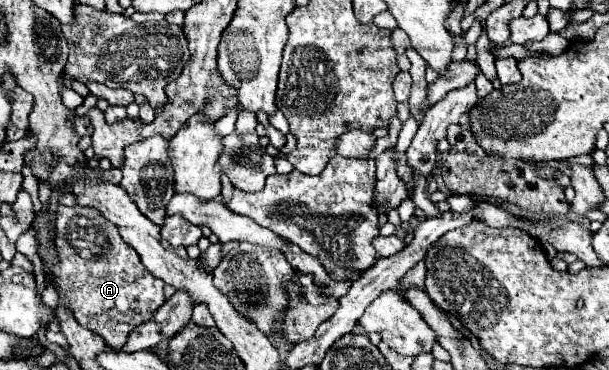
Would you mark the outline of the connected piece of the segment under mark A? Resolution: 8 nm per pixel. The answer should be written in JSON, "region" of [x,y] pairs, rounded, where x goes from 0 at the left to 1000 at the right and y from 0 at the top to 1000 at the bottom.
{"region":[[[95,557],[92,568],[92,686],[99,697],[95,719],[85,730],[89,768],[95,773],[102,827],[108,827],[125,870],[158,903],[164,903],[177,941],[197,946],[200,930],[207,930],[207,914],[220,881],[230,881],[233,870],[243,870],[253,859],[256,838],[269,822],[269,762],[253,751],[233,708],[227,708],[227,686],[220,686],[217,665],[207,665],[200,654],[194,622],[187,622],[187,605],[167,589],[161,568],[141,568],[131,557],[112,562]]]}

